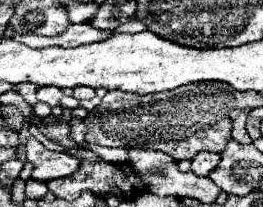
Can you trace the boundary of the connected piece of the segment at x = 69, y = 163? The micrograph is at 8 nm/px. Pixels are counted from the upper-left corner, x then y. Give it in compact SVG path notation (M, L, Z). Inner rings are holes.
M27 138L25 144L27 150L27 160L33 164L33 174L31 178L47 182L53 178L65 178L77 172L79 168L79 158L71 156L67 152L51 152L47 150L37 138Z

